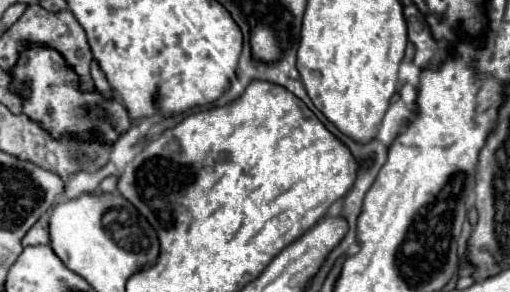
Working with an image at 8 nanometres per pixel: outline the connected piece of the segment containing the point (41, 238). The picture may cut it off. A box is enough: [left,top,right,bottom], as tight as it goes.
[22,216,50,246]

